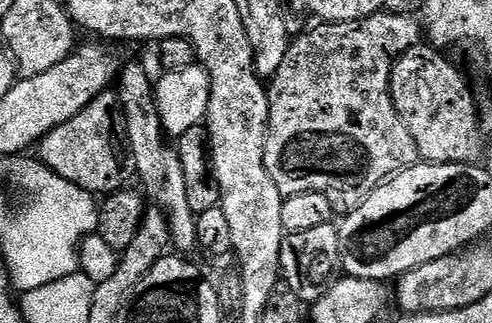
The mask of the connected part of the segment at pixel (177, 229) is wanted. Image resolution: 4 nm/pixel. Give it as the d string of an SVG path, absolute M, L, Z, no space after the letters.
M131 62L122 67L117 75L117 87L119 86L119 98L117 94L117 106L123 109L123 122L121 118L121 130L127 133L127 146L131 149L131 158L135 161L135 174L139 177L142 193L148 199L151 198L156 207L163 211L164 217L167 218L167 228L170 234L170 245L175 246L176 251L187 252L183 250L196 249L199 246L199 237L197 236L197 224L195 219L197 215L189 208L189 200L185 196L185 170L181 168L179 151L174 145L167 146L163 125L159 120L159 113L155 108L155 95L153 93L153 78L147 75L147 70L137 63Z

